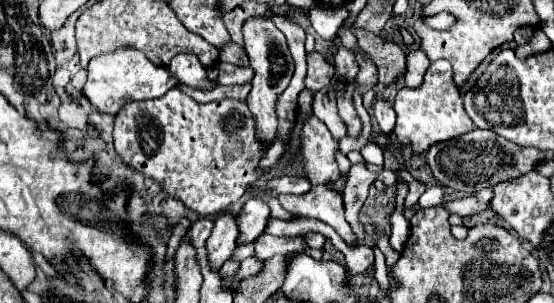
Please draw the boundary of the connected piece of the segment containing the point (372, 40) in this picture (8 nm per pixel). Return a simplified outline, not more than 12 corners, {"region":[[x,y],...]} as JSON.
{"region":[[357,29],[359,47],[379,67],[375,93],[403,77],[403,49]]}

